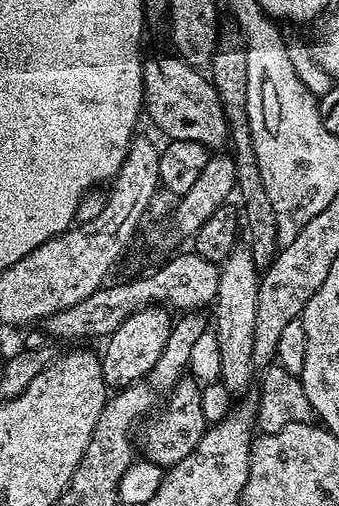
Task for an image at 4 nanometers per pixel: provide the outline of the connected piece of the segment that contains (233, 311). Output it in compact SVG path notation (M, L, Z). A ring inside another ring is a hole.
M238 243L231 250L224 264L220 265L221 277L217 299L212 305L211 313L217 319L215 335L221 346L220 383L225 383L229 392L241 392L245 388L245 379L251 373L253 358L253 338L255 328L255 310L257 309L257 289L259 287L259 270L253 264L253 250L248 243Z

